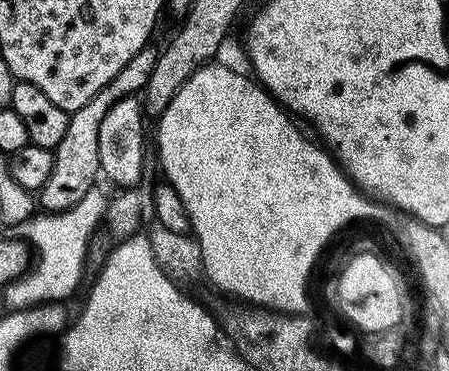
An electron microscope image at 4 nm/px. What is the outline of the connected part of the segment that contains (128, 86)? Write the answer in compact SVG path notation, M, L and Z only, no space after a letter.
M157 46L142 47L140 53L136 53L136 57L132 57L132 61L128 61L128 65L124 65L124 69L120 69L120 73L116 73L116 77L112 77L112 81L108 81L108 85L104 85L104 89L92 97L92 101L88 101L88 105L80 105L80 109L70 112L68 130L64 132L60 145L53 150L52 173L48 181L44 181L40 192L43 212L72 209L72 205L76 205L84 193L95 190L94 178L100 175L100 121L104 121L105 114L112 109L112 105L116 105L116 101L128 95L137 96L145 88L148 77L152 77L158 53Z

